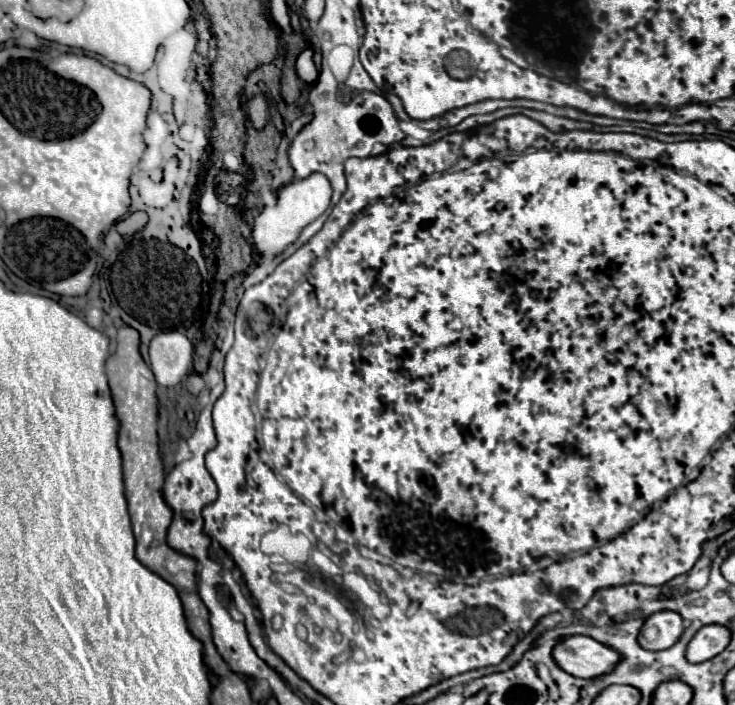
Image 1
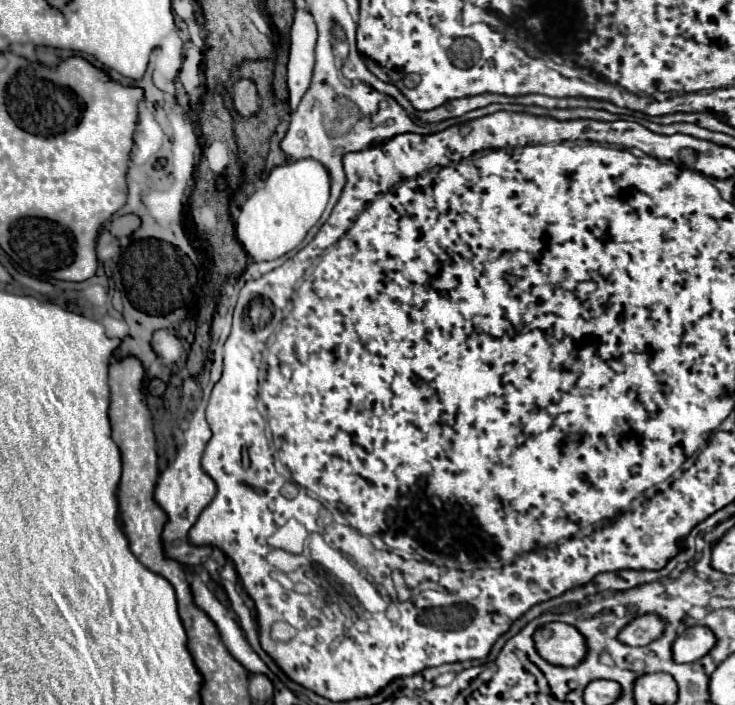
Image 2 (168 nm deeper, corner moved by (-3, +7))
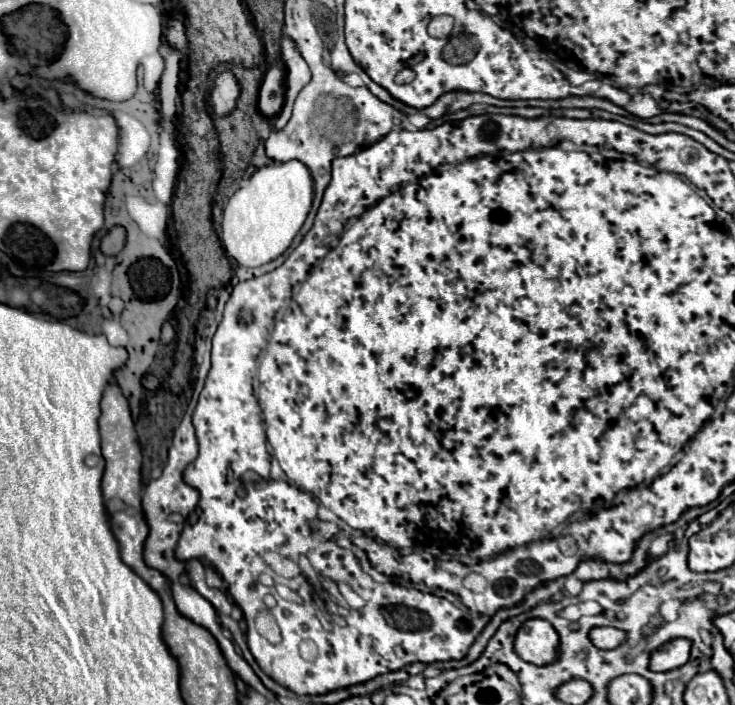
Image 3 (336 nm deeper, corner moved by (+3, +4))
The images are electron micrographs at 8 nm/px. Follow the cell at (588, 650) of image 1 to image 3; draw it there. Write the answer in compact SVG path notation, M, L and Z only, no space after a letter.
M528 619L516 633L514 649L518 657L534 665L550 665L558 657L560 639L556 629L544 619Z

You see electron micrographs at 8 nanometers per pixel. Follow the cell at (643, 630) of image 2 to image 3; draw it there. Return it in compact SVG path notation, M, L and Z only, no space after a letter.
M596 627L590 631L590 639L600 649L616 649L626 641L626 631L616 627Z

